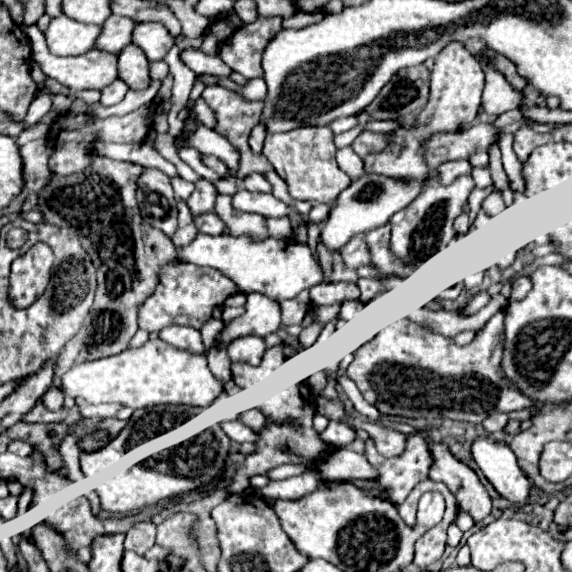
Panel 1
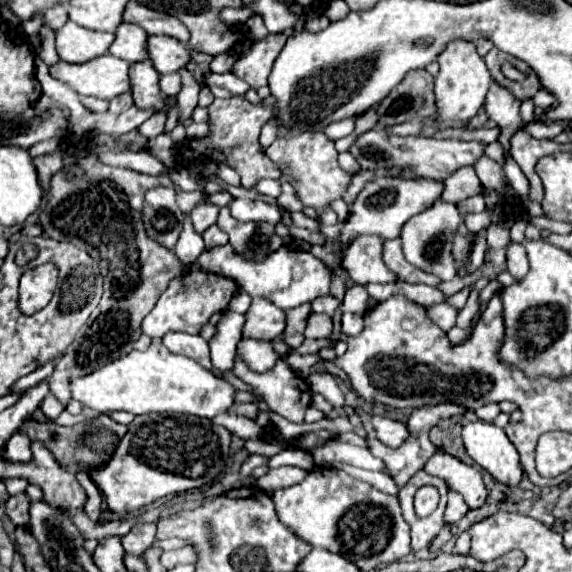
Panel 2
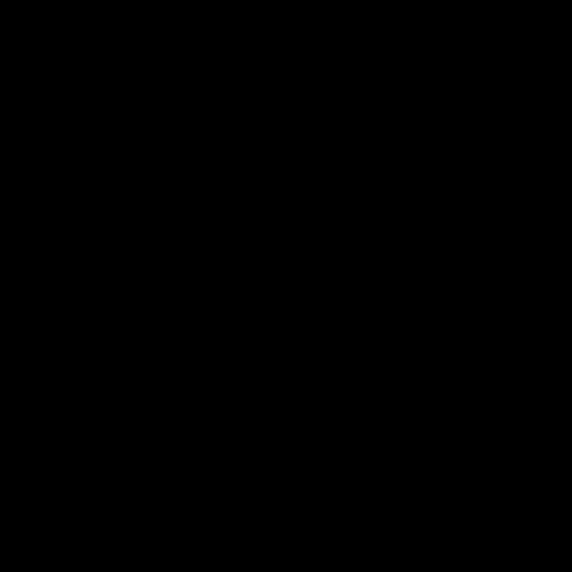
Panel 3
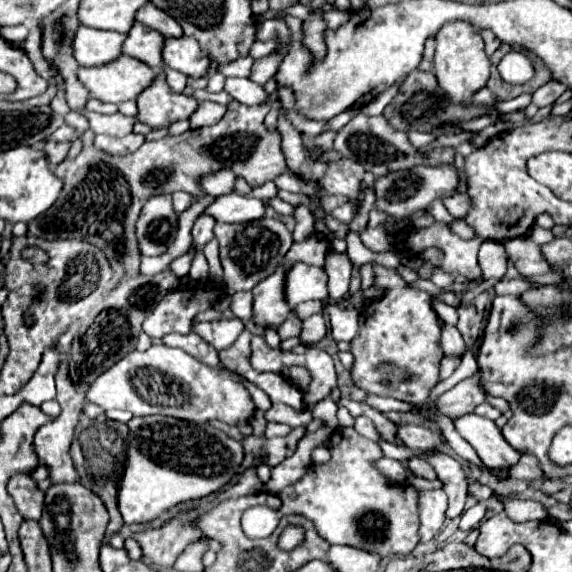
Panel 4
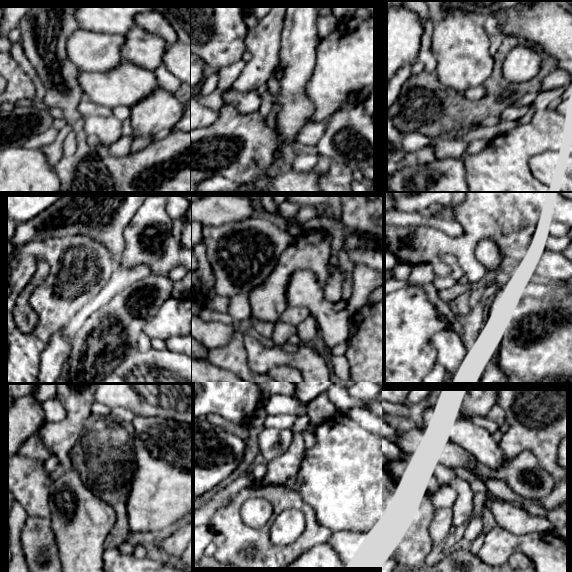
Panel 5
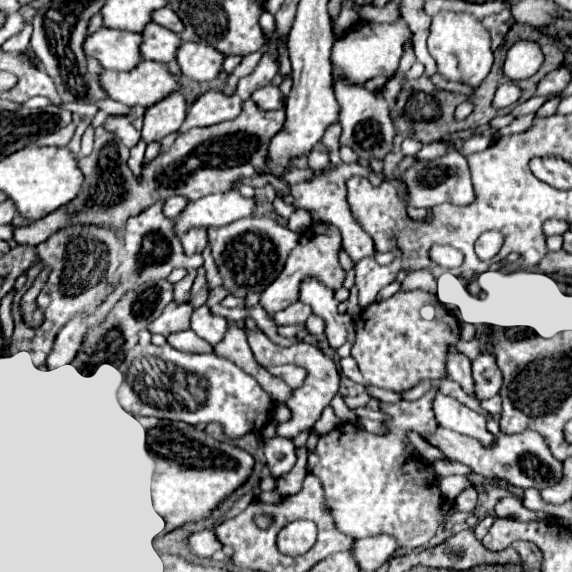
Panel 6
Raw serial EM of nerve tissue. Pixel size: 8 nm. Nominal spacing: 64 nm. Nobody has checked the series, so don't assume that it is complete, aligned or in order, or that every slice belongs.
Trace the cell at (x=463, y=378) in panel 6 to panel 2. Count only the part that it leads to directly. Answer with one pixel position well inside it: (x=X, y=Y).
(x=442, y=314)

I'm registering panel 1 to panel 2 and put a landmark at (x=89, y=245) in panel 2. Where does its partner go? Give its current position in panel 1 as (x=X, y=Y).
(x=81, y=230)

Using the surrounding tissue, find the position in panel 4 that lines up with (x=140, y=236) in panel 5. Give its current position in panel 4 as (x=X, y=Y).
(x=145, y=235)

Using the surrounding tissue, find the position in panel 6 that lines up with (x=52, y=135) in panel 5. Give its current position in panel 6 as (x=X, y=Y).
(x=66, y=133)

